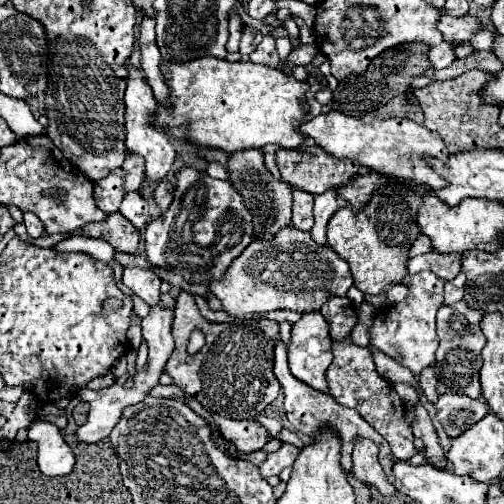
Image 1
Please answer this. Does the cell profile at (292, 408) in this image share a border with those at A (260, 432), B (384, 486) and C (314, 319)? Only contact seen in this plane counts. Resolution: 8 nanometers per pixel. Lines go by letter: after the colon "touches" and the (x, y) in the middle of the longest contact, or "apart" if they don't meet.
A: apart
B: touches (377, 454)
C: touches (299, 378)

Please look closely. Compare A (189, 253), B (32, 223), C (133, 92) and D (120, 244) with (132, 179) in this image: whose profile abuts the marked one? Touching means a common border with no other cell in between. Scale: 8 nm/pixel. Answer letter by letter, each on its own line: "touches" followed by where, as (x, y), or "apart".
A: apart
B: apart
C: touches (143, 159)
D: apart

